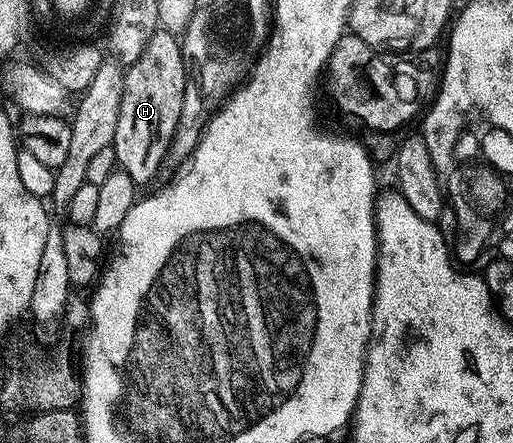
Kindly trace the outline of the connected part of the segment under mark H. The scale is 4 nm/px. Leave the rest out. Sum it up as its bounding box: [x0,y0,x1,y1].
[113,29,189,185]

